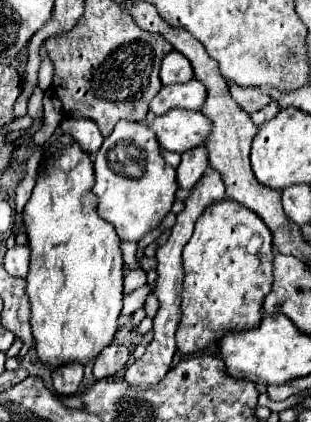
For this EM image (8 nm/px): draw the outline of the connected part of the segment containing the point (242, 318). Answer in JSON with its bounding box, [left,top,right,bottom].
[177,200,271,356]

